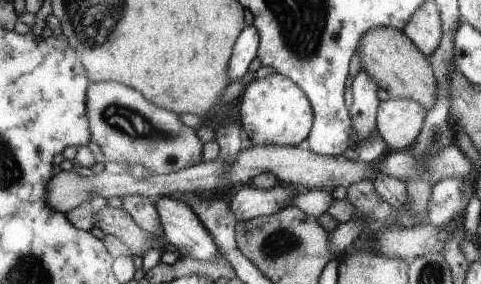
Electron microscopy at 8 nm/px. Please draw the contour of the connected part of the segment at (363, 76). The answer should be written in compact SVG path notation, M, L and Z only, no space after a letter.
M363 68L353 82L351 80L351 118L354 119L355 132L363 138L373 138L378 134L379 89L379 84Z

